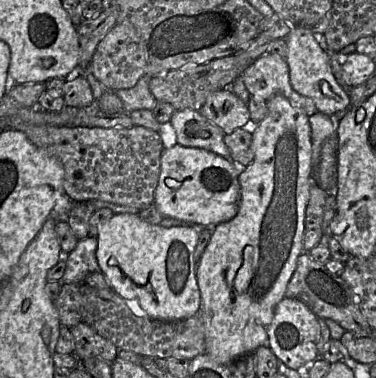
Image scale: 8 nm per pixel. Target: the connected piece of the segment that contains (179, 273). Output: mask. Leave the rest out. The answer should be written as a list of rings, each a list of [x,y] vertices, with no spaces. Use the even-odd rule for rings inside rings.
[[[116,213],[100,226],[96,239],[96,259],[101,272],[135,315],[171,321],[189,318],[199,311],[201,294],[196,274],[198,263],[194,258],[198,232],[193,226],[166,228],[150,224],[136,214]]]

